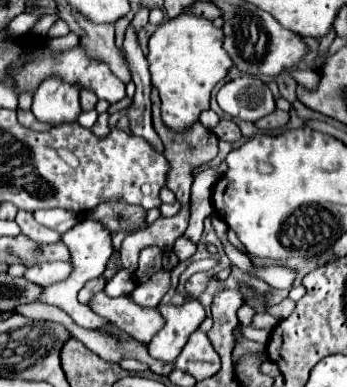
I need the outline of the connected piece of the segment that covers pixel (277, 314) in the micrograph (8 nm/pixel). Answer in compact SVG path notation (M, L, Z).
M283 299L279 305L269 307L269 309L267 309L267 313L269 313L269 315L273 315L275 319L285 319L285 317L293 311L293 307L295 307L295 301L291 301L291 299Z

